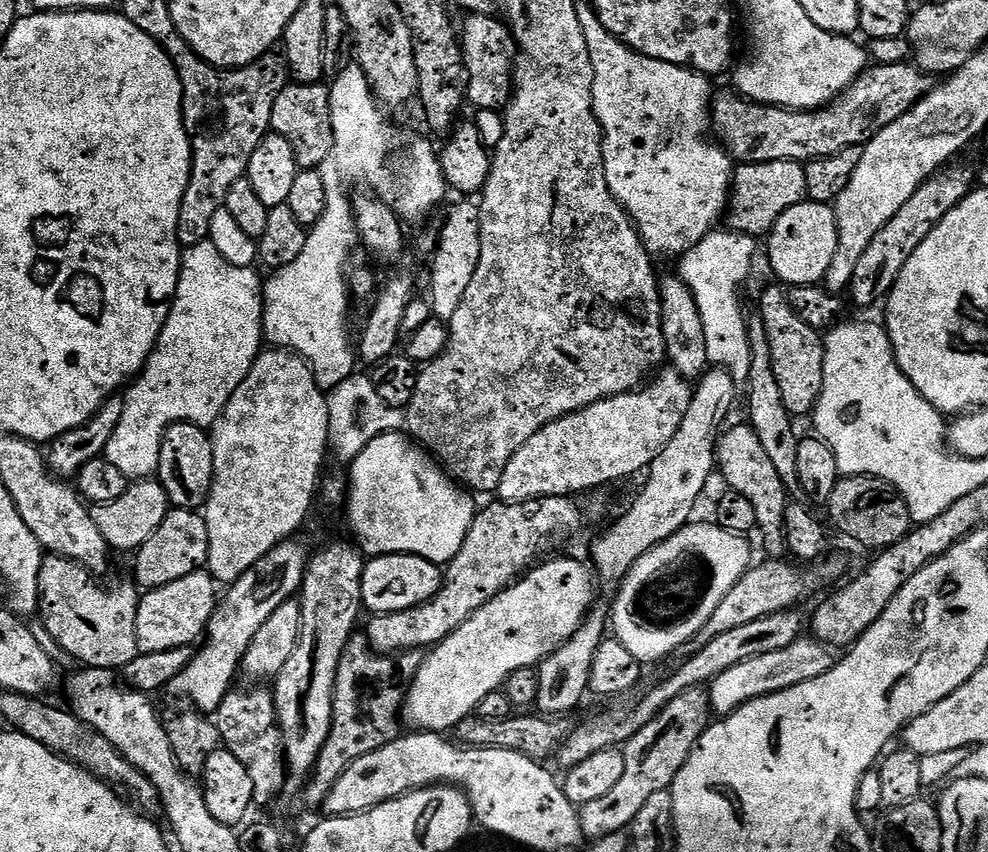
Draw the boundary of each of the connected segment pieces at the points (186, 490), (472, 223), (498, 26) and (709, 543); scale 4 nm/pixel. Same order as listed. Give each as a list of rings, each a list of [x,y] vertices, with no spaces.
[[[171,424],[164,431],[160,443],[158,466],[160,467],[158,479],[166,490],[172,508],[192,511],[203,509],[208,502],[214,474],[212,438],[205,429],[199,428],[197,424]]]
[[[460,202],[448,212],[444,220],[444,229],[439,229],[436,250],[431,257],[432,263],[432,305],[433,317],[445,322],[451,321],[454,310],[462,302],[462,294],[466,294],[466,286],[470,286],[470,278],[474,278],[474,270],[480,257],[480,217],[478,208],[472,202]]]
[[[475,14],[469,15],[467,17],[468,21],[465,22],[464,28],[462,24],[462,47],[464,50],[464,65],[468,71],[468,99],[467,103],[469,105],[473,104],[473,109],[476,110],[503,110],[508,107],[508,101],[512,98],[512,89],[514,87],[514,67],[512,68],[512,63],[515,62],[516,56],[518,60],[518,49],[516,47],[516,40],[512,36],[512,30],[508,27],[507,23],[503,19],[495,20],[495,15],[489,14],[486,16],[478,16]]]
[[[689,522],[684,527],[666,538],[658,546],[654,546],[638,562],[634,562],[624,579],[619,581],[615,589],[616,601],[612,604],[610,612],[610,632],[615,639],[621,640],[640,660],[641,665],[648,666],[655,660],[664,660],[675,648],[687,645],[696,636],[703,633],[706,622],[714,610],[718,610],[718,602],[726,598],[726,594],[737,582],[744,577],[750,564],[748,560],[748,544],[743,535],[724,531],[715,523],[696,524]]]

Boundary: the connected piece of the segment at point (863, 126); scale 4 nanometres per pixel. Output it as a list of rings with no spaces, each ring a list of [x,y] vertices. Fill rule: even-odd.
[[[873,63],[826,108],[812,112],[796,112],[793,108],[775,108],[772,104],[756,104],[735,91],[717,95],[710,109],[710,128],[715,139],[733,161],[761,164],[783,160],[821,160],[838,154],[850,146],[863,146],[875,138],[890,122],[898,122],[934,87],[934,80],[921,72],[915,63]]]

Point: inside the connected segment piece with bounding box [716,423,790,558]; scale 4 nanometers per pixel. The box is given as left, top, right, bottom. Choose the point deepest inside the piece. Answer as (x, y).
(747, 469)

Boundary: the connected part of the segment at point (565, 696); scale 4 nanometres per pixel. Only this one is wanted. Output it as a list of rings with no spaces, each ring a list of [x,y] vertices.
[[[593,610],[588,613],[579,630],[570,637],[565,644],[552,655],[547,656],[538,665],[540,685],[535,707],[541,713],[552,718],[560,718],[564,712],[572,712],[580,704],[580,699],[588,692],[588,679],[590,678],[590,666],[594,662],[594,654],[598,646],[606,638],[606,616]]]

